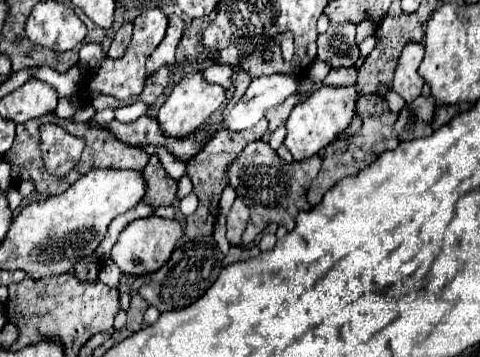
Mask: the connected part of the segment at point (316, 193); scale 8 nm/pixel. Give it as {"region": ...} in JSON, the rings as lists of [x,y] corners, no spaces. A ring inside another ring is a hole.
{"region":[[[368,94],[364,98],[358,100],[356,104],[356,114],[362,118],[362,128],[356,136],[352,138],[338,138],[336,142],[326,146],[324,158],[322,158],[322,170],[316,176],[316,180],[312,182],[310,190],[308,190],[308,202],[312,206],[320,204],[324,194],[342,178],[346,176],[354,176],[358,174],[362,168],[366,168],[370,162],[374,162],[382,152],[392,150],[398,146],[398,138],[394,132],[394,122],[396,122],[396,114],[390,112],[388,102],[376,94]]]}

